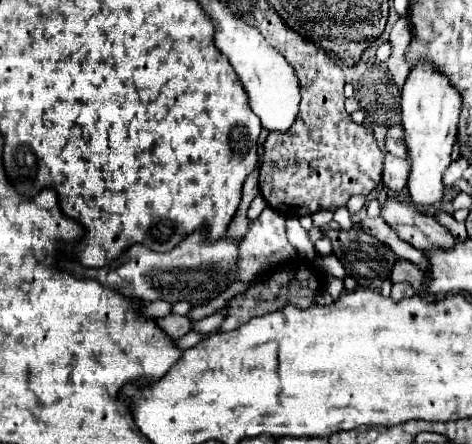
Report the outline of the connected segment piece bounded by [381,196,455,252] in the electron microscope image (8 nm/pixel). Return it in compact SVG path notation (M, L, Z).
M395 196L393 198L387 198L387 202L381 204L381 216L397 232L397 236L401 240L409 242L417 250L429 250L431 252L431 250L437 250L437 248L451 248L455 244L455 238L443 226L439 226L433 216L425 214L421 208L417 208L413 204L399 202Z

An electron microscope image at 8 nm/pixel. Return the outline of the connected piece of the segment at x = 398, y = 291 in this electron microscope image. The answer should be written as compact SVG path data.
M399 282L399 284L393 284L393 292L391 292L391 296L393 296L393 300L397 298L407 298L407 296L413 296L415 294L415 290L413 290L413 286L409 286L409 282Z

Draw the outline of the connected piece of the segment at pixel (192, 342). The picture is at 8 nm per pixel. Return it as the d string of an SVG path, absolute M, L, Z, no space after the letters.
M191 331L187 333L184 337L177 339L176 344L177 347L181 348L182 350L187 350L191 347L194 347L202 340L208 338L210 334L199 334L195 331Z

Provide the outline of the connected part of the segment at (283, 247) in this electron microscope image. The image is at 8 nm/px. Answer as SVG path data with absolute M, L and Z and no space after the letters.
M265 208L261 216L253 222L249 232L243 236L241 246L239 246L239 280L243 282L253 282L259 274L275 268L277 264L289 262L297 258L297 250L289 244L287 234L285 234L285 216L279 214L273 208Z

